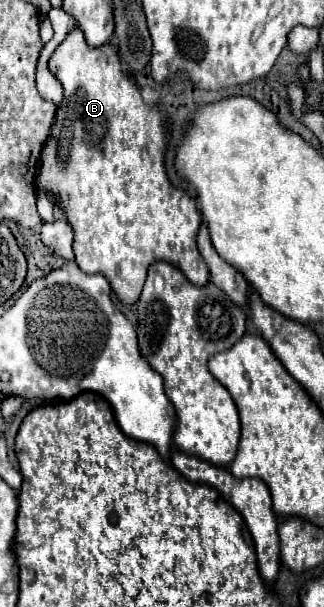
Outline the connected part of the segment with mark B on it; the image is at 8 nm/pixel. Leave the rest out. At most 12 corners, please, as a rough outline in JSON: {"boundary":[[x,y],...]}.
{"boundary":[[74,29],[36,183],[122,305],[166,261],[196,287],[202,217],[164,117]]}

